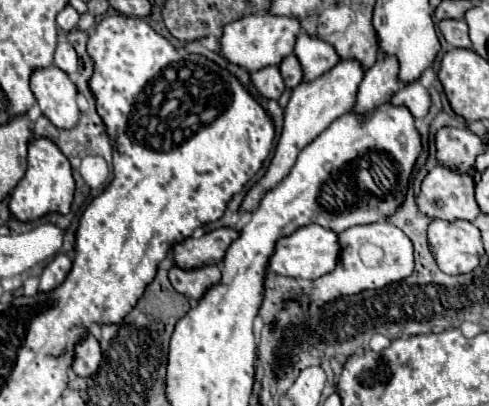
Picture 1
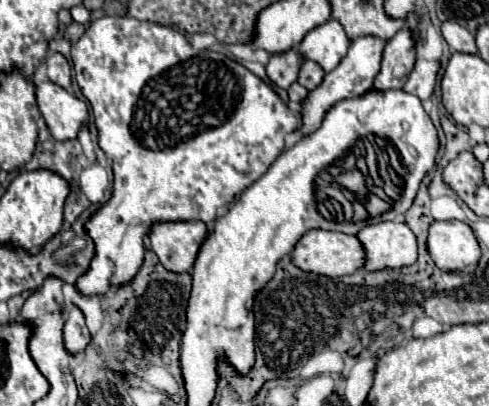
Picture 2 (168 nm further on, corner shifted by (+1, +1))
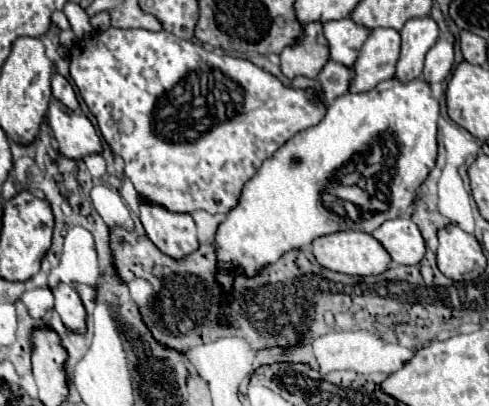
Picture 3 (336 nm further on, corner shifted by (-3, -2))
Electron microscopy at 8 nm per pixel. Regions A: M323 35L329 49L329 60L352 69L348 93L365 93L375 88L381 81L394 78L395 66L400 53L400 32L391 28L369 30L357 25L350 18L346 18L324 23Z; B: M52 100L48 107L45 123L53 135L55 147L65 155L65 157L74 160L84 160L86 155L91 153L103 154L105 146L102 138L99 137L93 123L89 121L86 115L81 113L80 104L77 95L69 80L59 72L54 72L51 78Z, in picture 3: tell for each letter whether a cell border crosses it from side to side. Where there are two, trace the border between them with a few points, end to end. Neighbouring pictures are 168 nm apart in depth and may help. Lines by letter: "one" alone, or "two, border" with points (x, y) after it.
A: two, border (370, 30), (358, 50), (356, 59), (351, 67)
B: two, border (52, 98), (55, 98), (66, 108), (80, 112)

